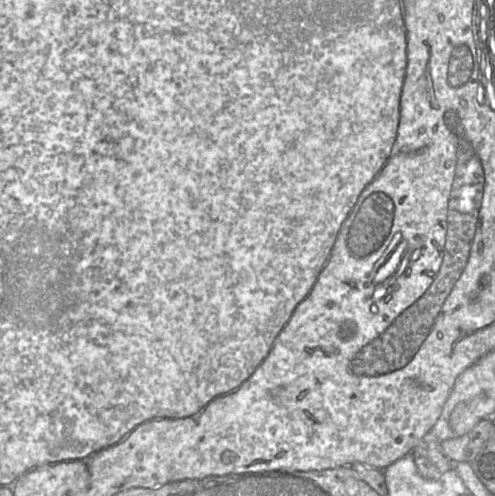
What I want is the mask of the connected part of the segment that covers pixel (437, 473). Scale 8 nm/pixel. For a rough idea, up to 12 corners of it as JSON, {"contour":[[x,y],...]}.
{"contour":[[433,432],[425,434],[411,454],[425,479],[454,469]]}

